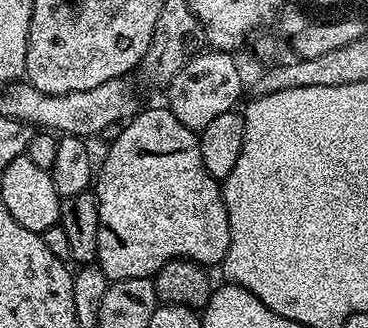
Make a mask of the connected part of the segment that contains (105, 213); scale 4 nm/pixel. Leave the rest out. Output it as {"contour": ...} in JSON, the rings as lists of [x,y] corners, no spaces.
{"contour":[[[164,105],[144,110],[134,114],[120,127],[120,130],[122,129],[121,135],[110,144],[109,151],[106,152],[102,162],[100,159],[99,169],[95,174],[95,193],[99,204],[99,240],[97,241],[96,265],[100,266],[110,283],[131,280],[132,278],[152,278],[164,262],[169,262],[173,258],[190,258],[192,262],[199,262],[206,268],[213,268],[216,262],[217,265],[224,263],[231,240],[223,186],[218,179],[212,178],[207,172],[207,168],[203,168],[203,156],[199,152],[198,131],[187,128],[187,124],[183,124],[180,120],[175,120],[173,113]]]}

